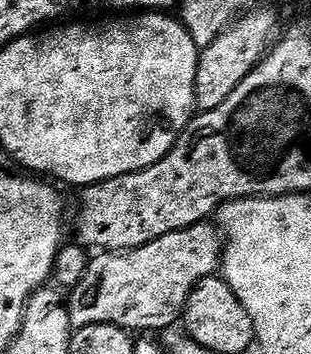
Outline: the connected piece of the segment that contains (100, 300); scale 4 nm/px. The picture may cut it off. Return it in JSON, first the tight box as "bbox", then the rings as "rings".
{"bbox":[65,223,224,335],"rings":[[[200,223],[181,231],[173,231],[169,235],[161,235],[161,239],[145,243],[136,249],[103,251],[92,256],[85,279],[81,279],[77,287],[69,290],[68,297],[71,298],[66,298],[65,301],[72,330],[84,329],[90,325],[117,325],[120,329],[140,329],[143,332],[140,334],[151,335],[178,326],[184,316],[190,293],[203,279],[212,276],[220,268],[224,244],[220,230],[214,224]]]}

